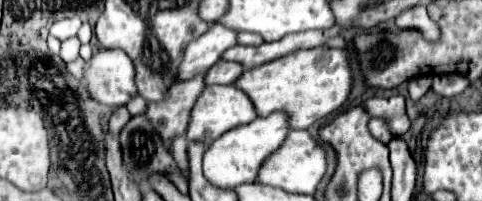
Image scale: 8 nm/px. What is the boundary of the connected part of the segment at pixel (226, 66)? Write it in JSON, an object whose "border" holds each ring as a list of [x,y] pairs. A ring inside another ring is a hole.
{"border":[[[219,60],[213,68],[207,72],[207,84],[235,84],[235,80],[243,74],[243,64],[239,62],[227,62]]]}

